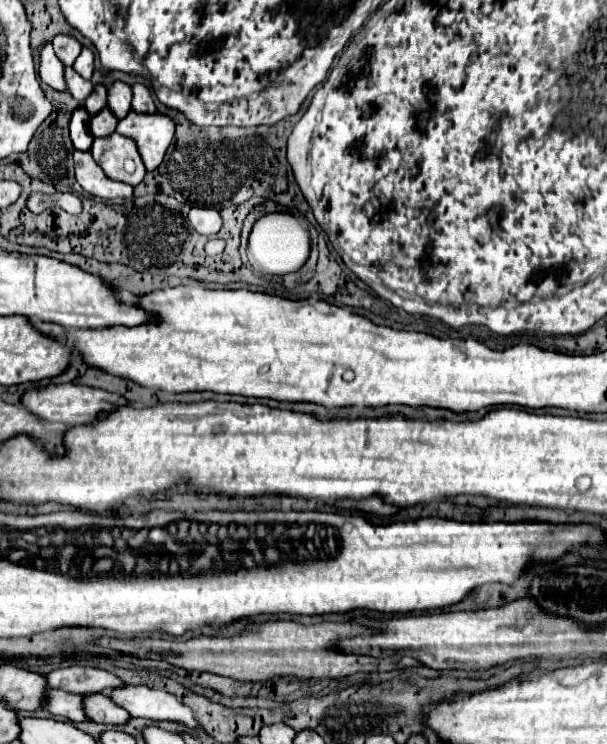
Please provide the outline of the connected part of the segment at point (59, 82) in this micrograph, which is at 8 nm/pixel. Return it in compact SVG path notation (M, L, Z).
M46 41L40 47L40 77L56 91L66 91L64 83L64 65L60 59L56 59L56 53L52 51L52 43Z

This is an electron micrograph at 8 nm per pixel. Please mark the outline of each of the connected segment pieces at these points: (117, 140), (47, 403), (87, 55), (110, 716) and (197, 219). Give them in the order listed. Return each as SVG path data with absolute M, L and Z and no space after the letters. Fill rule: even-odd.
M114 133L94 139L90 153L102 171L114 181L124 181L134 187L146 175L146 167L140 159L140 153L136 151L136 145L124 135Z
M50 383L46 387L34 387L28 389L20 403L32 411L32 415L44 419L44 421L60 421L66 427L74 427L74 425L82 425L82 423L92 423L100 411L112 411L118 405L126 405L128 401L116 393L108 393L102 389L94 389L94 387L84 387L84 385L72 385L72 383Z
M84 47L82 53L78 55L78 59L74 61L74 69L84 77L84 79L90 79L92 77L92 71L94 71L94 53L92 49Z
M102 693L84 695L84 711L88 711L88 719L96 721L96 723L120 725L120 723L130 719L128 711L124 711L122 707L112 703L112 699L108 699Z
M192 207L188 213L188 219L192 227L206 237L216 235L222 227L222 217L218 209L210 209L210 207Z

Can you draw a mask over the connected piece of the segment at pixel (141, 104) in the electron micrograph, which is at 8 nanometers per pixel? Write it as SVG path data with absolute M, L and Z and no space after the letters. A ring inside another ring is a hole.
M136 83L132 85L134 91L134 99L132 99L132 109L140 111L140 113L156 113L156 105L152 99L150 89L144 83Z

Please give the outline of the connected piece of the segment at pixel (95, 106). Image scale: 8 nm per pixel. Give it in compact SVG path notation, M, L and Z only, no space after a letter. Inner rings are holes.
M102 83L94 87L94 91L92 91L90 97L86 99L84 107L86 107L86 111L88 111L90 115L94 115L94 113L98 113L102 107L106 107L106 87L104 87Z

